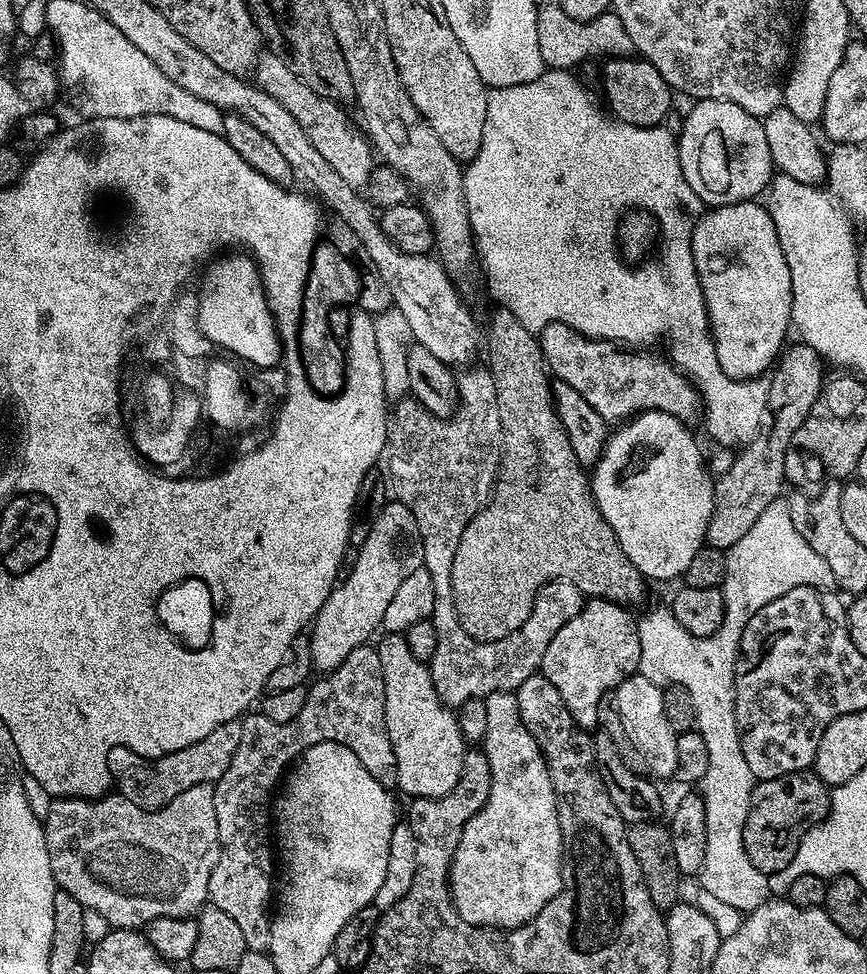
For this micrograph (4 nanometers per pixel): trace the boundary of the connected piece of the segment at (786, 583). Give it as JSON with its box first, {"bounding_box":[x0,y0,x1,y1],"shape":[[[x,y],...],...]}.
{"bounding_box":[636,548,796,914],"shape":[[[730,548],[727,549],[726,555],[728,561],[722,585],[722,626],[718,626],[718,630],[714,630],[714,634],[709,636],[689,636],[667,607],[650,609],[644,617],[639,617],[636,625],[640,639],[638,672],[639,675],[650,678],[650,682],[661,686],[682,686],[686,694],[690,694],[690,702],[694,702],[695,731],[700,732],[703,741],[706,742],[706,751],[709,755],[706,774],[698,783],[698,793],[705,804],[706,820],[705,864],[698,875],[699,887],[714,894],[720,901],[734,906],[740,913],[747,914],[768,903],[770,880],[762,870],[758,870],[758,866],[754,866],[754,862],[750,862],[746,846],[742,842],[742,830],[746,826],[746,814],[750,810],[754,777],[750,774],[750,766],[746,766],[746,754],[742,754],[740,731],[736,725],[736,662],[740,659],[742,634],[750,618],[754,618],[754,614],[758,614],[762,606],[770,606],[774,598],[782,598],[782,594],[790,594],[790,590],[796,587],[792,584],[792,570],[772,570],[772,552],[736,552]]]}

